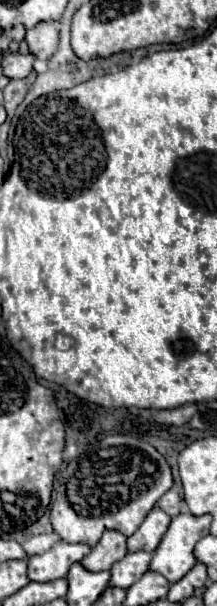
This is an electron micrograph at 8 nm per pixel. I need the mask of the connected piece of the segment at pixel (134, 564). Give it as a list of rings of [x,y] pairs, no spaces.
[[[144,550],[126,554],[120,562],[116,562],[110,568],[110,582],[108,584],[128,590],[134,582],[138,582],[138,578],[142,578],[144,572],[148,572],[150,560],[152,560],[152,554],[144,552]]]

